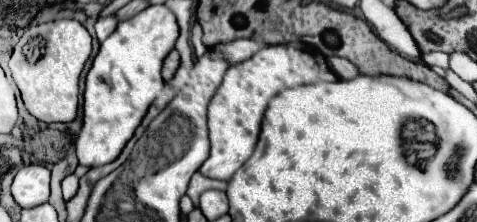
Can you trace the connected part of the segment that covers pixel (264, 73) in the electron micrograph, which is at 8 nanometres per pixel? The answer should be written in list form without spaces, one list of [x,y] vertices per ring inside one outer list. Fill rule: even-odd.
[[[288,42],[278,46],[266,46],[256,52],[250,60],[230,66],[224,74],[218,92],[208,104],[208,134],[210,134],[210,156],[200,166],[200,172],[208,178],[230,180],[234,172],[254,152],[260,124],[268,100],[286,88],[294,88],[310,82],[334,82],[336,74],[330,70],[326,58],[304,42]]]

